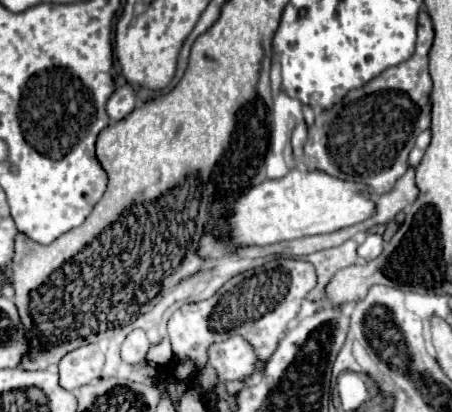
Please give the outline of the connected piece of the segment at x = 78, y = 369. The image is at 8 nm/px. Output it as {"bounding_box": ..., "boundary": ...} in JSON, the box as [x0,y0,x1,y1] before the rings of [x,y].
{"bounding_box":[59,344,105,392],"boundary":[[[97,344],[81,346],[65,354],[59,362],[59,386],[73,392],[91,384],[103,370],[105,356]]]}

